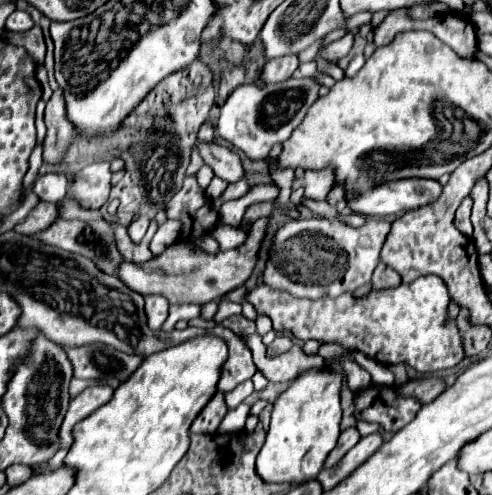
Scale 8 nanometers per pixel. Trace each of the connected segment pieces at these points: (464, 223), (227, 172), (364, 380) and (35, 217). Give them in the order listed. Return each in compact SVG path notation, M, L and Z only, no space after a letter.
M464 198L458 212L456 212L456 228L464 234L464 236L470 236L472 234L472 224L470 224L470 208L472 208L472 200L470 198Z
M210 142L210 144L198 144L198 152L204 158L204 162L214 170L214 174L222 180L226 180L228 184L234 184L238 180L242 180L244 170L240 164L240 158L236 152Z
M342 358L342 360L340 360L340 366L342 366L344 372L346 372L350 390L358 392L360 388L366 388L366 386L372 382L372 380L370 380L370 374L368 374L366 370L362 370L358 364L354 364L350 358Z
M38 202L32 208L32 212L26 216L26 220L16 224L14 230L20 234L34 234L34 232L48 228L56 220L56 208L58 206L52 202Z

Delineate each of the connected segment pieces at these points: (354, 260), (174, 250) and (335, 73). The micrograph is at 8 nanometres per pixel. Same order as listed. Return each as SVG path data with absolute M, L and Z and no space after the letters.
M324 218L290 220L274 234L262 280L270 288L280 288L296 298L314 300L326 294L340 296L354 292L358 286L370 282L388 232L388 220L368 220L362 228Z
M268 218L256 220L250 230L244 244L240 244L234 250L228 252L216 252L208 254L200 248L196 248L190 242L176 242L170 248L166 248L160 256L146 264L122 264L118 276L120 280L132 288L134 292L146 296L146 294L160 294L164 298L186 298L186 302L172 302L170 304L206 304L212 300L222 298L224 294L232 292L234 288L240 288L252 274L256 264L256 254L260 248L260 242L264 238Z
M316 58L316 64L318 64L318 70L322 70L328 76L332 76L334 80L342 80L344 78L344 70L338 64L328 64L324 58Z

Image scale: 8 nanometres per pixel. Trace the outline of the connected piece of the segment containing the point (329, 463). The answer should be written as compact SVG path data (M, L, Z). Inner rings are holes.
M348 428L348 430L344 430L342 434L340 434L340 438L338 438L338 444L336 444L336 448L328 454L328 460L324 462L324 468L332 468L332 466L336 466L338 464L338 460L356 444L360 440L360 434L358 434L358 430L356 428Z

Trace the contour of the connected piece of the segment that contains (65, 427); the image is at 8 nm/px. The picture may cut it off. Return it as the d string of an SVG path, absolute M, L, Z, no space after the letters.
M90 386L86 390L82 390L76 398L70 400L68 414L66 414L66 418L62 422L62 428L60 428L60 448L70 448L72 446L74 424L78 424L86 416L90 416L100 406L104 406L112 398L112 394L114 394L114 390L110 386Z

